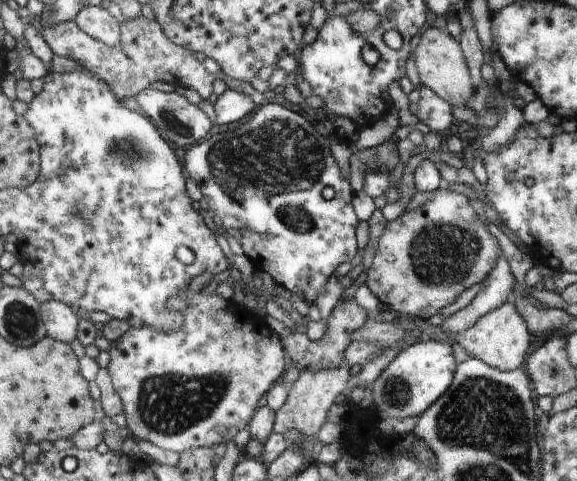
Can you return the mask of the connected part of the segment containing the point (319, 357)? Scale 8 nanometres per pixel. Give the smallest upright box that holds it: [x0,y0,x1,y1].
[284,298,368,372]

